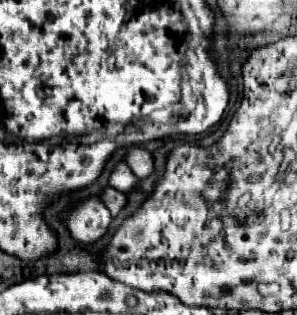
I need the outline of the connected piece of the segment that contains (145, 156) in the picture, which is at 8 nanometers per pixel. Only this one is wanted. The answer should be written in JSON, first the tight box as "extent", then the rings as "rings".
{"extent":[126,147,154,179],"rings":[[[132,147],[128,153],[126,153],[126,165],[130,165],[132,173],[138,177],[138,179],[144,179],[148,177],[152,171],[154,171],[154,165],[152,165],[152,155],[142,149],[142,147]]]}

